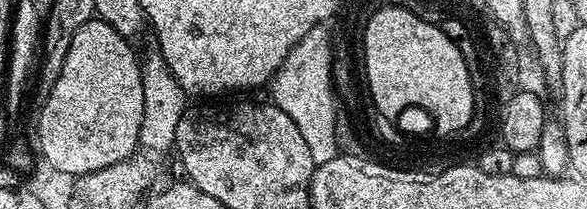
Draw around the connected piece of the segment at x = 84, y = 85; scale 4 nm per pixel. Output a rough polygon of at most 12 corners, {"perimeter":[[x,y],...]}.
{"perimeter":[[99,19],[72,35],[38,112],[76,179],[135,156],[140,61]]}

